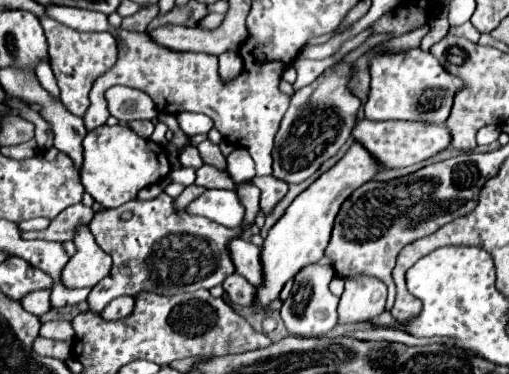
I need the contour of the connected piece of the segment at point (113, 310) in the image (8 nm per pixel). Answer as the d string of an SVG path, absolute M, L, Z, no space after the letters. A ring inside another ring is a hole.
M120 296L116 298L114 302L110 302L102 312L100 316L104 320L120 320L120 318L126 318L134 308L134 298L132 296Z

